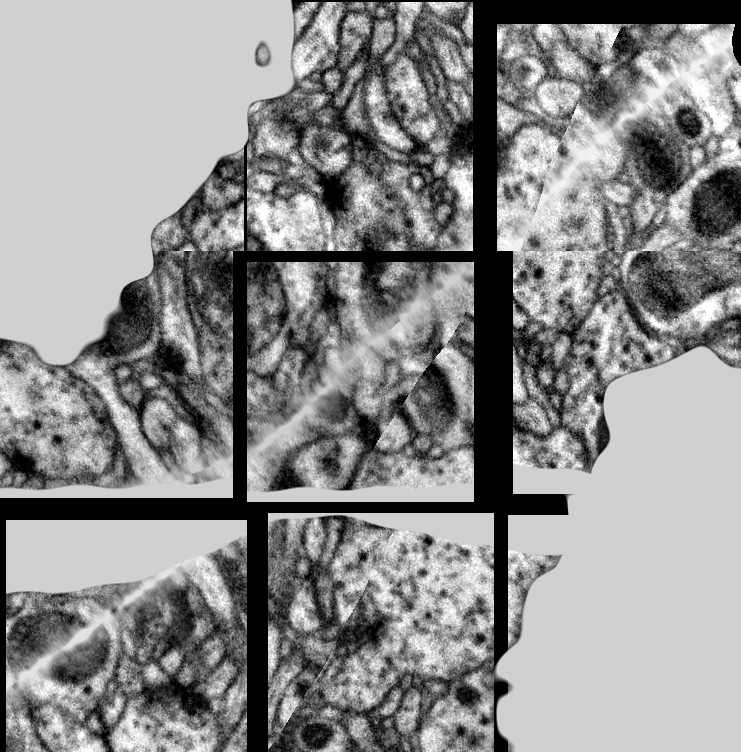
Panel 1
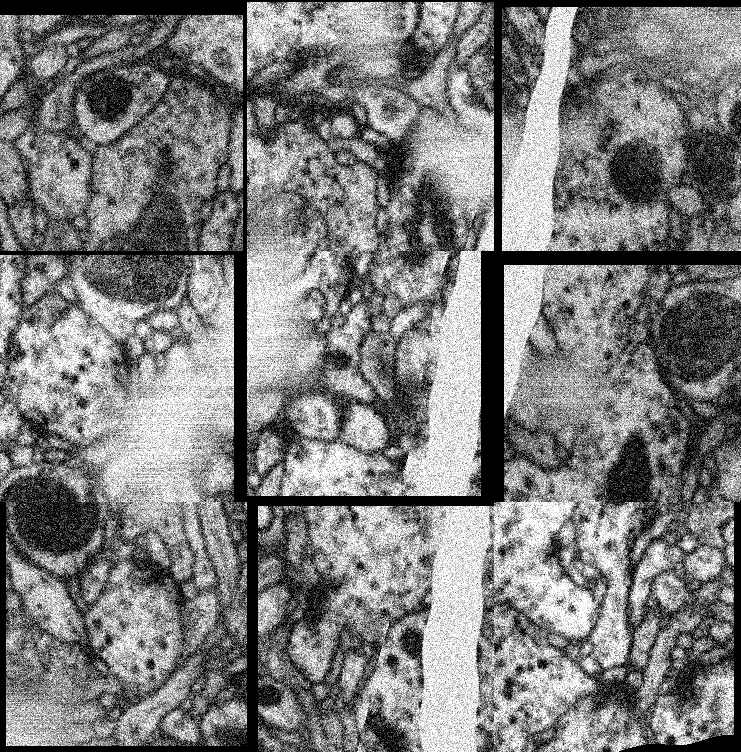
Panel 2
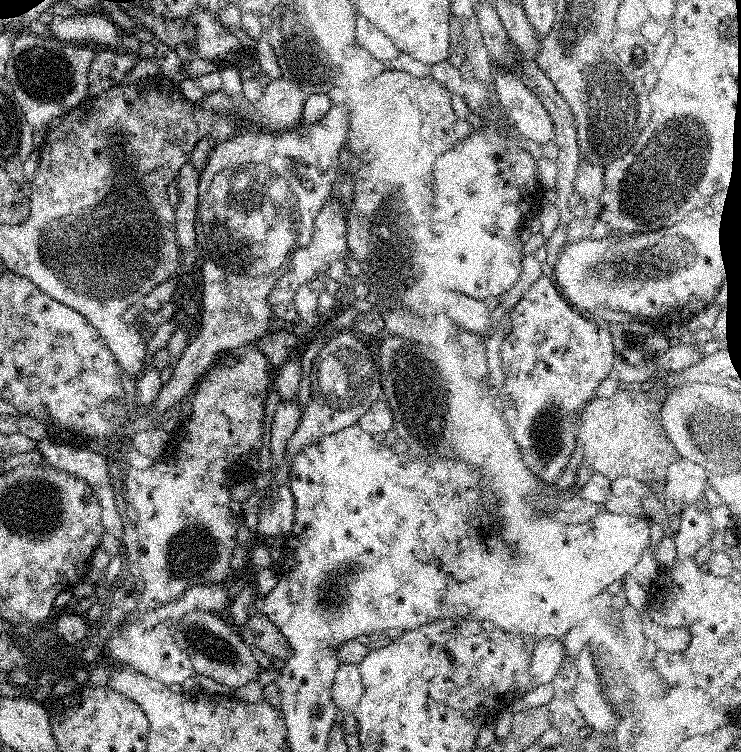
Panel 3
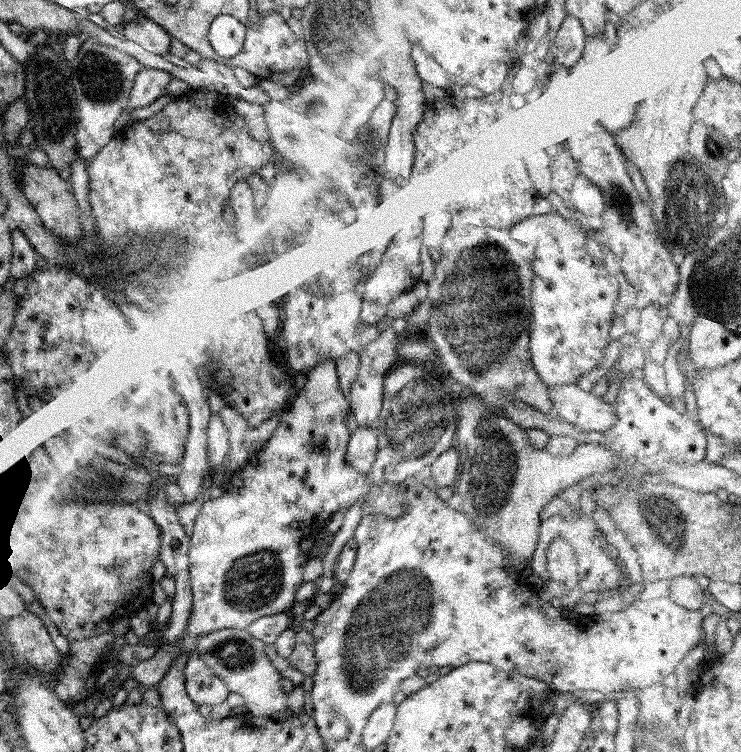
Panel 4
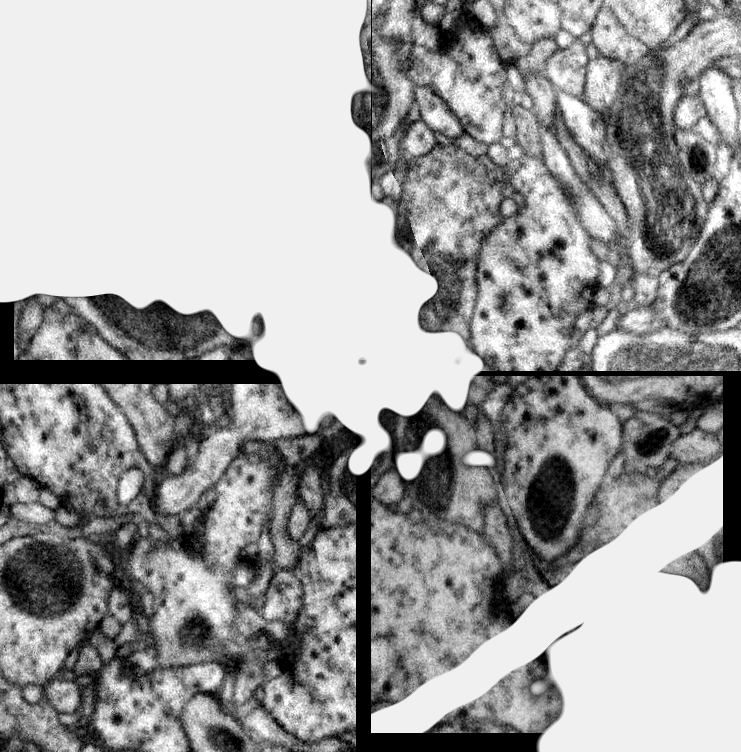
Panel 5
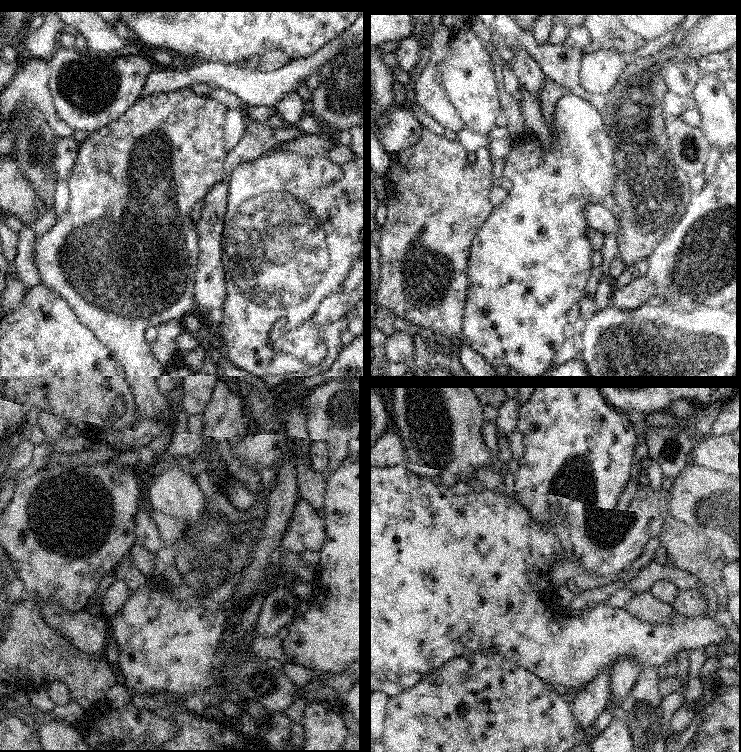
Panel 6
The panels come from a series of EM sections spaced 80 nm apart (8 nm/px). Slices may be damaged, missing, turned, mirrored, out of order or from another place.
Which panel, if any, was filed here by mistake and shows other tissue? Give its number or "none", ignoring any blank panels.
none

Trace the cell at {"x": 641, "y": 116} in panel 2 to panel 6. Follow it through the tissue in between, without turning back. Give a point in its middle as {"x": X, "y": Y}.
{"x": 529, "y": 266}

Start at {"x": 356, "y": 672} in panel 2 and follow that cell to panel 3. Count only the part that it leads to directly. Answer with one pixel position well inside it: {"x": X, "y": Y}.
{"x": 348, "y": 690}

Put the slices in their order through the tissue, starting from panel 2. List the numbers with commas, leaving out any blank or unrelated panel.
2, 1, 6, 5, 3, 4

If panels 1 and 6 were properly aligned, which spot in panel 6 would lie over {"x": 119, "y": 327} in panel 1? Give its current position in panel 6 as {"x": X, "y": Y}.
{"x": 152, "y": 284}

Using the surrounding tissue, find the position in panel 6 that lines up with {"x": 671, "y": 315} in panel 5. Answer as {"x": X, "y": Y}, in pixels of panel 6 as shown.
{"x": 657, "y": 297}

